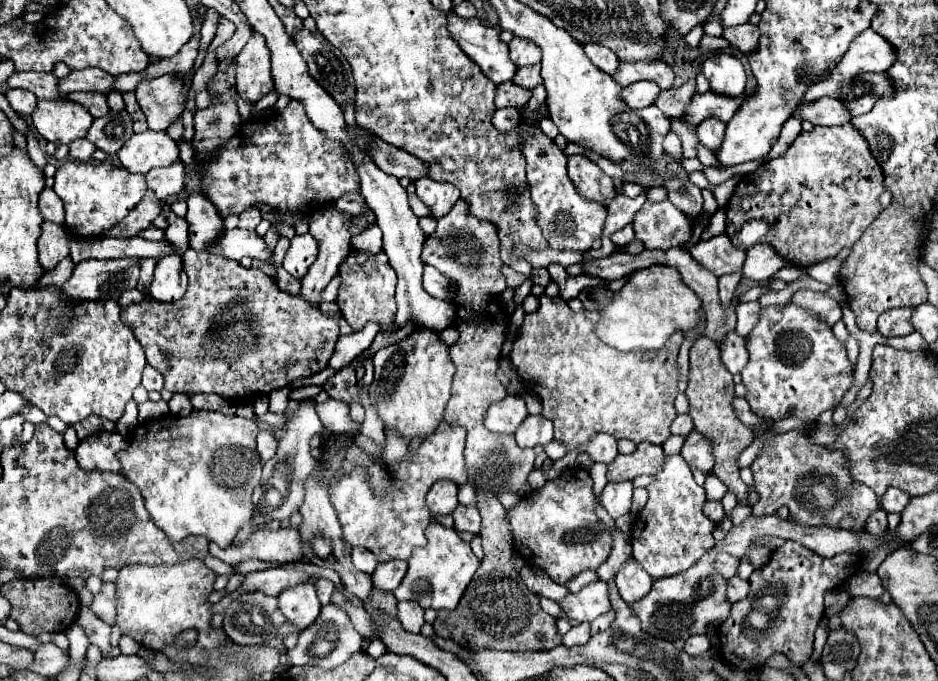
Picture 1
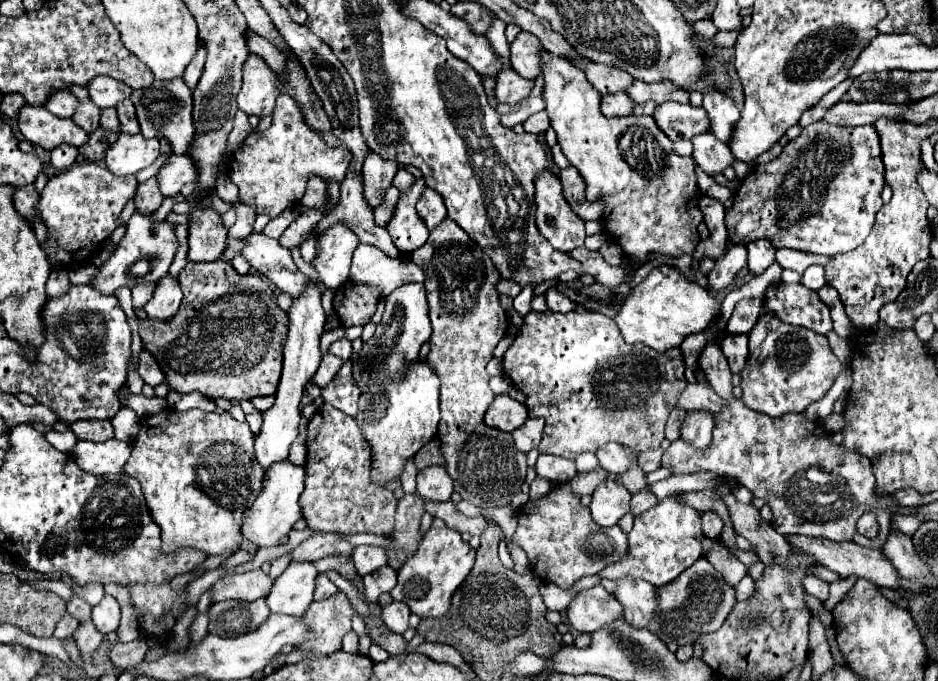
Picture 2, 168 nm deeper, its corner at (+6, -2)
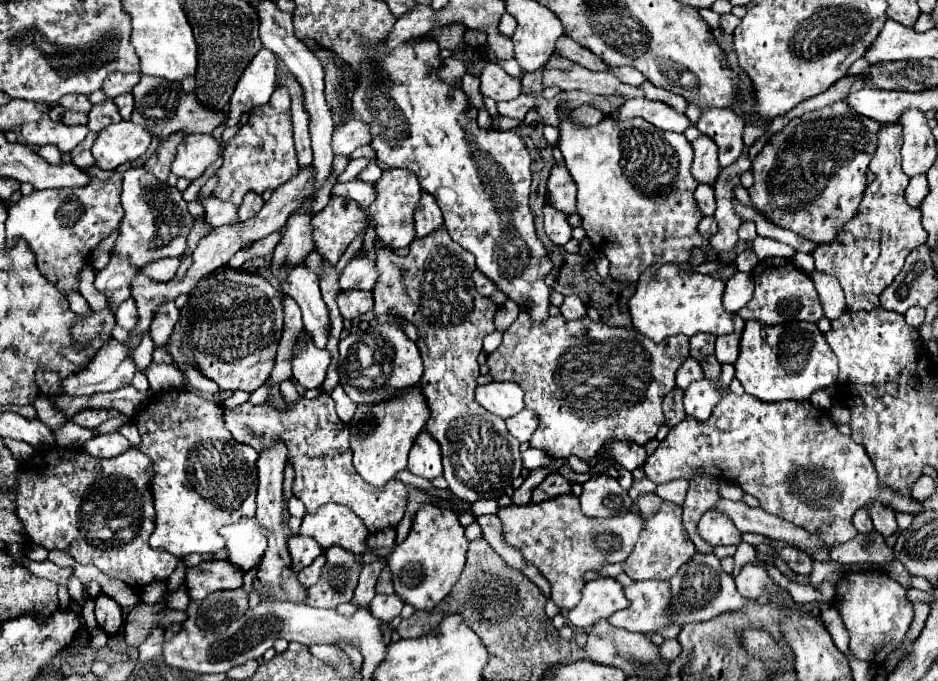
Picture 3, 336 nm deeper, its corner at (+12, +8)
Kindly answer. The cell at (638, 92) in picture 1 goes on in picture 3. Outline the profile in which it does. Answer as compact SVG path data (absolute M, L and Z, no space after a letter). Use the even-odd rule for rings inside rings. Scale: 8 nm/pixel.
M579 106L577 110L573 110L571 114L571 122L575 124L583 124L583 126L595 126L599 124L603 118L601 110L593 108L593 106Z

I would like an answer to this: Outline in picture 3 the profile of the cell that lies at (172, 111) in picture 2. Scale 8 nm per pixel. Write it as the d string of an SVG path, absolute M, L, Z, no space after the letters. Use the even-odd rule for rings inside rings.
M141 76L141 82L135 86L133 96L135 110L131 120L155 132L161 140L179 130L183 130L185 134L209 134L225 122L223 110L211 110L209 106L203 106L193 94L185 94L179 82L165 82L163 78Z

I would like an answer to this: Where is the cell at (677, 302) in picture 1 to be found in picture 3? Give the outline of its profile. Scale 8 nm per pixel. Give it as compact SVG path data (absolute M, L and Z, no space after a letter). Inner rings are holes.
M677 264L663 266L657 274L641 274L637 290L629 300L629 312L633 326L653 342L661 342L667 336L695 336L699 332L721 336L733 332L733 314L723 308L725 282L699 272L685 272Z

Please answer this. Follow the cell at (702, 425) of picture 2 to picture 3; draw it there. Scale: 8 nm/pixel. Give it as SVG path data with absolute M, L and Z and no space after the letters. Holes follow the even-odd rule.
M721 364L721 376L717 380L699 380L685 390L685 412L697 420L707 420L721 398L721 390L727 390L735 377L733 364Z

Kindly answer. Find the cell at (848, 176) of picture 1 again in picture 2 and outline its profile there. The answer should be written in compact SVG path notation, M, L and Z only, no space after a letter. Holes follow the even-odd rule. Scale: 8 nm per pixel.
M823 120L813 122L807 128L803 128L799 138L791 140L783 148L779 158L767 164L753 166L751 172L741 180L735 192L733 206L727 210L725 216L729 238L735 244L749 244L765 238L775 248L791 248L823 256L849 252L859 244L863 244L863 240L871 232L875 214L883 206L881 202L883 186L885 180L879 152L879 136L873 126L839 128Z

